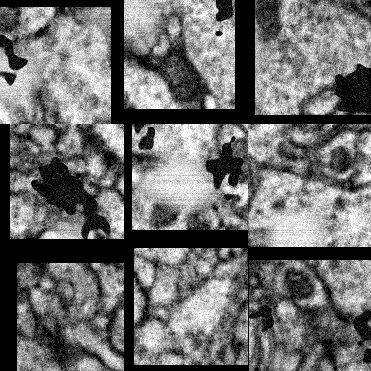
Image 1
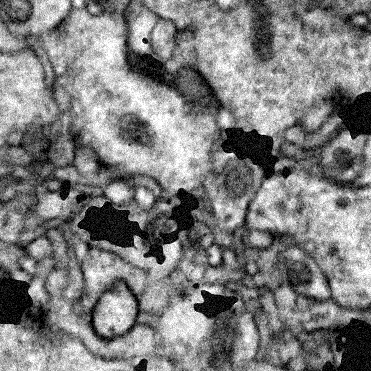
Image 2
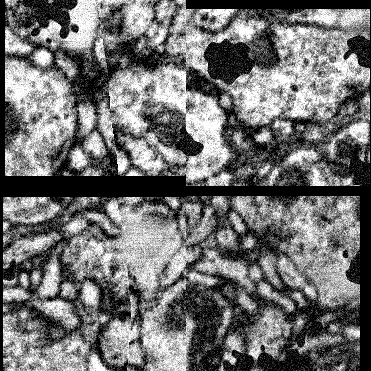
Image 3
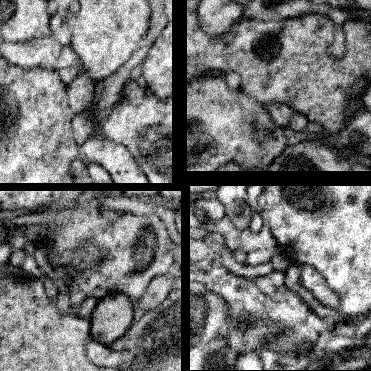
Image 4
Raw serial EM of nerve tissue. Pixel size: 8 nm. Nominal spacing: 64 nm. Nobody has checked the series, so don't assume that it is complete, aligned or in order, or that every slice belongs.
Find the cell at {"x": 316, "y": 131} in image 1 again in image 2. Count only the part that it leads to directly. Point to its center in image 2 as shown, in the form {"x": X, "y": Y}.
{"x": 297, "y": 135}

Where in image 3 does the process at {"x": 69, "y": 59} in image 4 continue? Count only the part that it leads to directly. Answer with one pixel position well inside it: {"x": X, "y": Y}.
{"x": 43, "y": 57}

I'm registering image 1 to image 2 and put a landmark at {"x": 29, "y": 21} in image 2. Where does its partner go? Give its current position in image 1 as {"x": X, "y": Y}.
{"x": 16, "y": 27}

